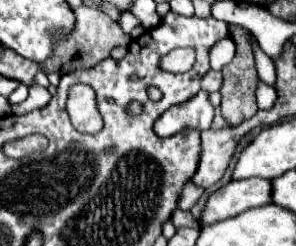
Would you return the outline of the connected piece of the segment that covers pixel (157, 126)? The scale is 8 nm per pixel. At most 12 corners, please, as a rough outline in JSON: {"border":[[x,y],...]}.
{"border":[[208,93],[168,109],[154,123],[158,137],[180,129],[210,129]]}

